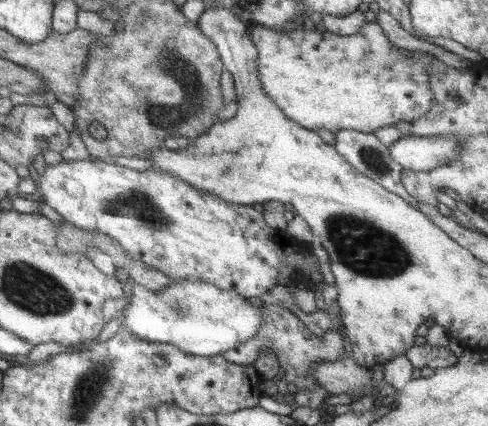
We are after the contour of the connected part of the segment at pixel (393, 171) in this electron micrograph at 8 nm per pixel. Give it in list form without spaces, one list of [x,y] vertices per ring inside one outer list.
[[[338,130],[334,146],[361,174],[376,179],[393,194],[401,194],[402,198],[409,196],[401,183],[403,166],[391,158],[389,146],[385,146],[375,134]]]

